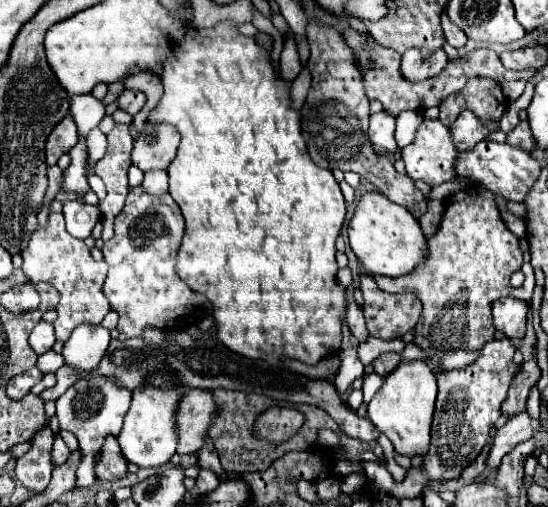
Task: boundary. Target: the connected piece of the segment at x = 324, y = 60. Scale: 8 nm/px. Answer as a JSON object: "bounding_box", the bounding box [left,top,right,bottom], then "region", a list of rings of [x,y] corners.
{"bounding_box":[300,22,426,218],"region":[[[314,22],[308,24],[306,34],[312,48],[312,56],[308,60],[312,86],[300,110],[300,124],[312,162],[326,170],[350,170],[360,174],[364,180],[372,182],[388,200],[404,206],[414,218],[420,218],[426,212],[424,194],[414,186],[410,176],[398,174],[392,162],[378,154],[368,140],[370,100],[364,92],[362,74],[354,64],[350,46],[346,46],[344,38],[334,28],[324,28]]]}

